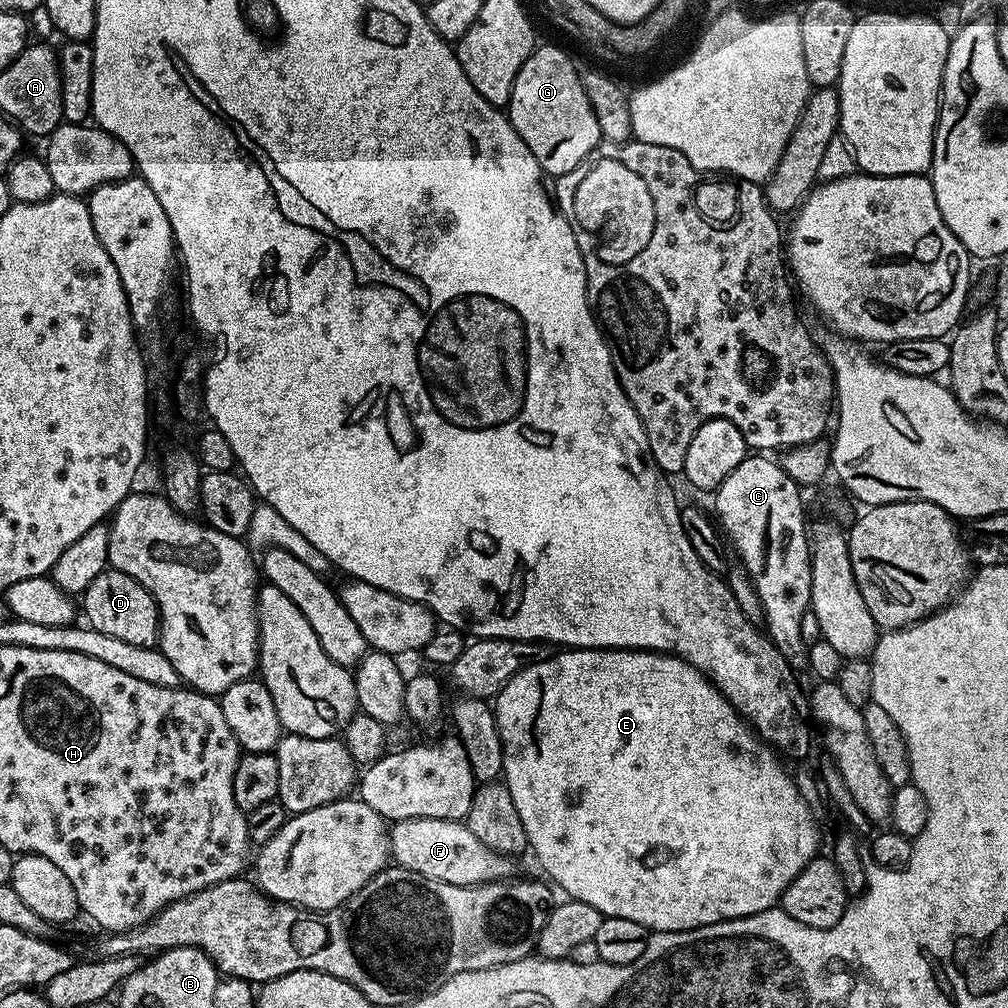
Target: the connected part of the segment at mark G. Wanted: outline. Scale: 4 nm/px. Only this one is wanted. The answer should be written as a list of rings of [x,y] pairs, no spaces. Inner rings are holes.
[[[543,44],[533,48],[526,62],[522,62],[514,78],[506,115],[530,154],[534,154],[541,172],[559,178],[585,160],[590,150],[602,142],[602,137],[598,118],[594,118],[594,110],[586,98],[581,73],[576,73],[571,58],[562,49]]]

